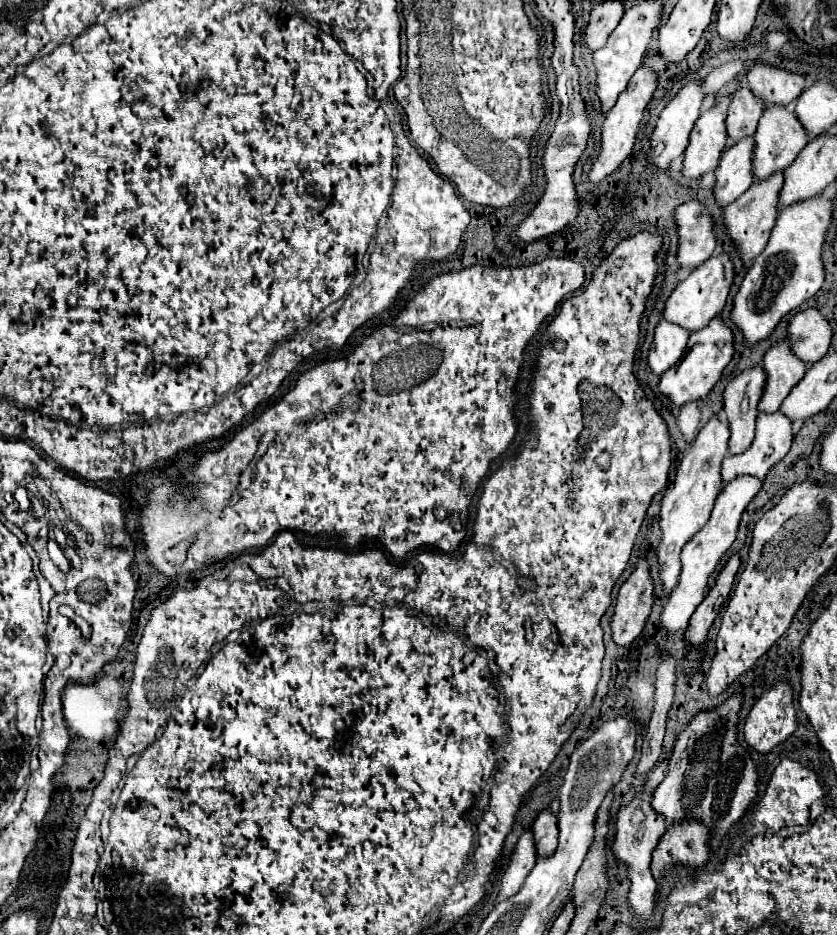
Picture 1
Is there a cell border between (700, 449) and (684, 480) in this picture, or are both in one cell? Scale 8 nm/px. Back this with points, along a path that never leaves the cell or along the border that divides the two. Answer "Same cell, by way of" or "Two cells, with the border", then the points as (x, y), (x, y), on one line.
Same cell, by way of (689, 480)

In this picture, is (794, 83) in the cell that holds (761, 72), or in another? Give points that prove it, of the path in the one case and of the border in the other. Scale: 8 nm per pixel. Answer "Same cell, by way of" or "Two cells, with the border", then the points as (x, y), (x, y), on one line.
Same cell, by way of (789, 88)

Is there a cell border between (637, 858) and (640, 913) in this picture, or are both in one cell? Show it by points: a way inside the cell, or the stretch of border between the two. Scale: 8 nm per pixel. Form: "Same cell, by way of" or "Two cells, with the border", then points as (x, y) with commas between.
Same cell, by way of (636, 877)

